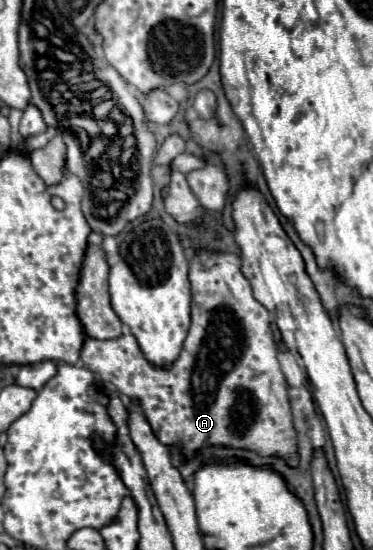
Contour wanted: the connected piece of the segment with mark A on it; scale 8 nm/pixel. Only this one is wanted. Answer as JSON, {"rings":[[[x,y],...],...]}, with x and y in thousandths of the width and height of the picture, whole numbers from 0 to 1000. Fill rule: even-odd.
{"rings":[[[536,455],[536,458],[525,458],[520,465],[515,465],[515,476],[509,476],[509,516],[515,516],[515,593],[509,593],[509,600],[504,600],[504,611],[499,611],[499,618],[493,618],[493,633],[488,633],[488,640],[483,640],[483,647],[477,647],[477,655],[461,662],[461,669],[456,673],[440,673],[440,669],[418,669],[418,665],[408,665],[391,651],[386,651],[386,644],[381,644],[381,636],[375,636],[375,629],[370,629],[370,622],[365,622],[365,615],[338,600],[322,615],[306,615],[306,618],[257,618],[257,615],[236,615],[231,622],[225,622],[225,633],[220,633],[220,658],[231,662],[231,669],[241,669],[273,695],[279,691],[290,691],[290,695],[300,695],[332,720],[349,720],[349,724],[370,724],[370,731],[375,731],[375,738],[381,738],[381,745],[386,745],[386,753],[391,753],[391,760],[397,760],[397,767],[402,767],[402,775],[408,775],[408,782],[413,782],[413,789],[424,793],[424,800],[434,804],[434,807],[445,807],[445,811],[488,811],[488,825],[493,829],[515,829],[520,825],[520,818],[531,818],[542,807],[547,811],[558,811],[558,807],[601,807],[601,811],[622,811],[622,815],[660,815],[660,818],[681,818],[681,822],[692,822],[697,829],[724,829],[724,825],[740,825],[740,829],[756,829],[777,847],[794,847],[799,844],[799,836],[794,836],[794,782],[783,778],[783,749],[777,749],[777,742],[772,742],[772,698],[767,698],[767,687],[761,687],[761,680],[756,680],[756,673],[751,673],[751,662],[745,662],[745,651],[740,651],[740,640],[745,640],[745,633],[740,633],[740,622],[735,622],[735,615],[729,615],[729,596],[724,596],[724,575],[718,575],[718,564],[676,538],[676,524],[670,524],[670,513],[654,505],[654,498],[643,495],[643,469],[633,465],[633,462],[611,462],[611,458],[558,458],[558,455]]]}

